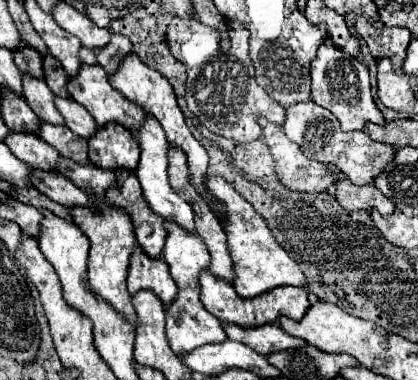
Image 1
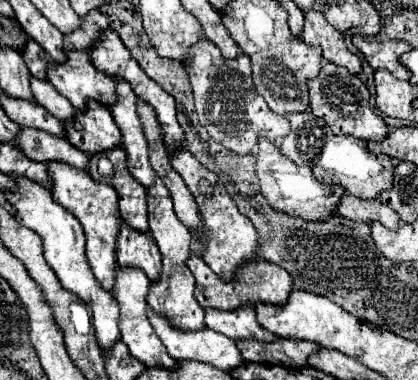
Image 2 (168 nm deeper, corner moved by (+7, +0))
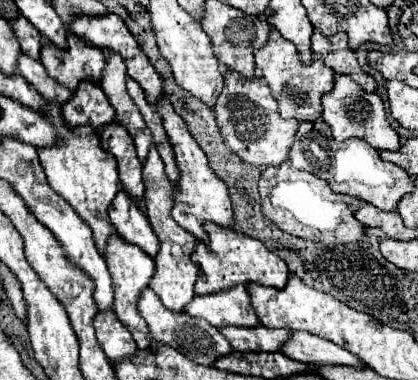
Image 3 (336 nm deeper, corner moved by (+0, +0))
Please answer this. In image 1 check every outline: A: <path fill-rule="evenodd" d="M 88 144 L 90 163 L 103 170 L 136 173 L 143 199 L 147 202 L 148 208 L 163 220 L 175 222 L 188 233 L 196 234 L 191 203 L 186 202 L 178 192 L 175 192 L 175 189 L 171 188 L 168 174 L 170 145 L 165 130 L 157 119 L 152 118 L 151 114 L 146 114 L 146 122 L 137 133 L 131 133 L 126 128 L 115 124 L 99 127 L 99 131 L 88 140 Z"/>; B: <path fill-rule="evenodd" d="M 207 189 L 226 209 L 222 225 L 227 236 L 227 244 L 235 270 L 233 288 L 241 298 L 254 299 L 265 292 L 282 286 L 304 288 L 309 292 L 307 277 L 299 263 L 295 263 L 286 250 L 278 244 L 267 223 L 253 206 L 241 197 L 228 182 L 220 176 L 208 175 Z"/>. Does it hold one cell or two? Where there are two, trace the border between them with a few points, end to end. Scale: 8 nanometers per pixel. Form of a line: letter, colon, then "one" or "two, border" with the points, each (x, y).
A: two, border (134, 133), (133, 136), (137, 140), (139, 147), (136, 172)
B: one

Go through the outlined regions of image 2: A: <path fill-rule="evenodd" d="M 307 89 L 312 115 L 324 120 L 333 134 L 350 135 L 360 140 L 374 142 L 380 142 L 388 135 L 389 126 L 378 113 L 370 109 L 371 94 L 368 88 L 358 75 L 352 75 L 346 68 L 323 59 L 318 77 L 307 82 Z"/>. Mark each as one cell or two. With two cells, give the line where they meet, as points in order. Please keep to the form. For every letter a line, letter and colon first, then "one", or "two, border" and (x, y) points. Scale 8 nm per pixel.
A: one

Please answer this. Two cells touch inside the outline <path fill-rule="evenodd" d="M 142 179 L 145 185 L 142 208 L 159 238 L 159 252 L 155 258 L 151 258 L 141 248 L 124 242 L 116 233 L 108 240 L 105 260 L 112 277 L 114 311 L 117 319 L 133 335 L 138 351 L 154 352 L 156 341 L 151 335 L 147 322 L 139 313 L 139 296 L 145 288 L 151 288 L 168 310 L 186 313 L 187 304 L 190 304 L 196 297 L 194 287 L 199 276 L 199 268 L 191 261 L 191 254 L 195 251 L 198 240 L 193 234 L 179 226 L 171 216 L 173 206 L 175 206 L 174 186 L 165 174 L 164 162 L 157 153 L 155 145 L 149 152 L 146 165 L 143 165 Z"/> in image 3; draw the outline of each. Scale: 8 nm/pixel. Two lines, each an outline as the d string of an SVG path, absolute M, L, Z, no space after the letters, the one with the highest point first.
M154 145L147 157L146 165L143 165L142 179L145 185L143 211L151 223L157 238L159 238L160 249L155 256L155 274L148 288L155 292L163 305L171 312L186 313L186 306L190 304L195 294L195 283L199 276L199 268L191 261L191 254L198 244L193 234L183 229L171 216L174 200L174 186L169 182L164 169L164 162L157 153Z
M117 233L108 240L105 255L106 264L112 277L112 287L114 293L114 311L117 319L123 323L123 326L131 332L138 351L155 351L155 343L150 328L145 319L139 313L139 296L143 290L149 286L153 275L155 274L155 261L148 254L145 254L139 247L124 242Z

